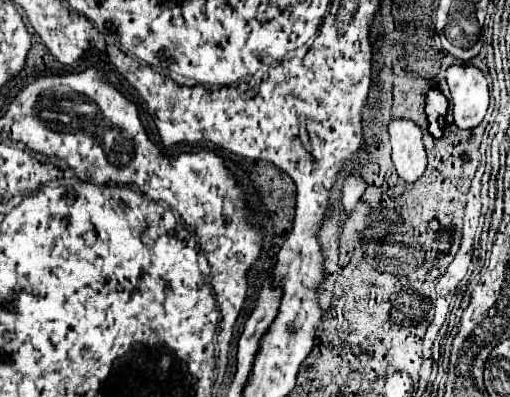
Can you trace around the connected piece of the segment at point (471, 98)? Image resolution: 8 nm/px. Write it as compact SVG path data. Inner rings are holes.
M451 65L447 69L451 91L451 113L459 129L477 127L489 107L489 89L483 73L473 65Z

